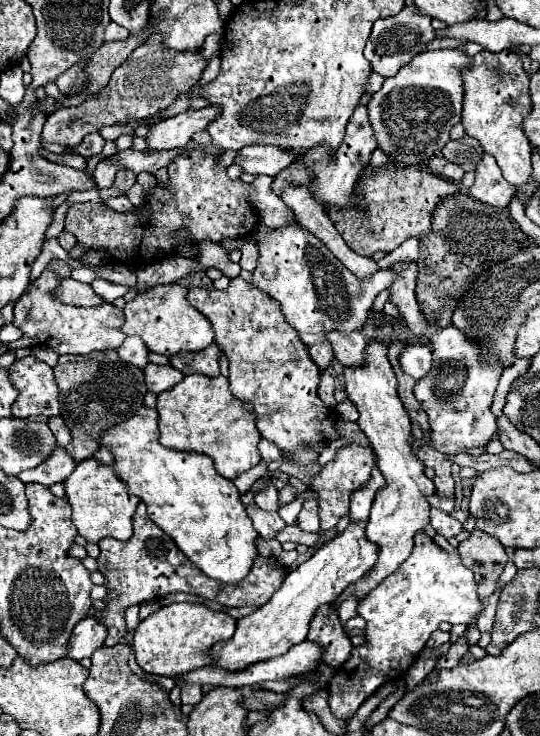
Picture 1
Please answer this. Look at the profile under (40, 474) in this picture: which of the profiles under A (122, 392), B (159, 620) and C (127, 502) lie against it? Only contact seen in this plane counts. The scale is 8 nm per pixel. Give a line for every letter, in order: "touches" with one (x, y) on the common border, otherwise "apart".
A: touches (70, 456)
B: apart
C: touches (70, 474)

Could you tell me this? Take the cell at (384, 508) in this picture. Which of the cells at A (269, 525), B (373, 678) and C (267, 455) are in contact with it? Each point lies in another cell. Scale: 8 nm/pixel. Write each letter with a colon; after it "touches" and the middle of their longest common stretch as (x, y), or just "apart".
A: apart
B: touches (397, 567)
C: apart

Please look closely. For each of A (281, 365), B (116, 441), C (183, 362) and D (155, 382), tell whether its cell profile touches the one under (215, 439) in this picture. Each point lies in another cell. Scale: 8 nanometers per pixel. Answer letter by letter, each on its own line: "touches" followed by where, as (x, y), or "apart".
A: touches (248, 403)
B: touches (188, 451)
C: touches (203, 373)
D: touches (172, 386)

